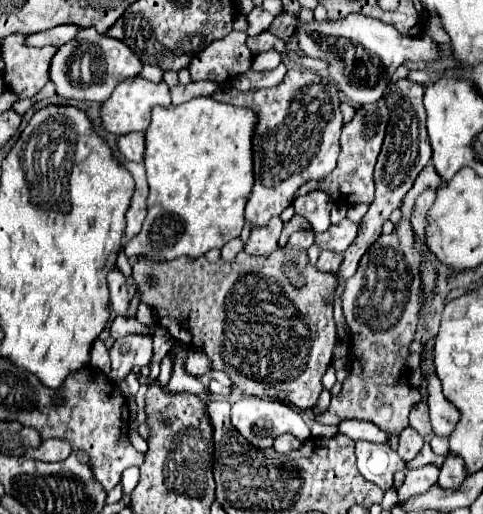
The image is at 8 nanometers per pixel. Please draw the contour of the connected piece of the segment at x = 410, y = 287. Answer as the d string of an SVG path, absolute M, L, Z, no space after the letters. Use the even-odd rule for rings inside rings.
M428 164L420 176L414 182L414 188L404 196L402 200L402 220L394 226L390 236L380 236L370 248L368 252L362 256L360 266L356 270L356 274L346 280L346 290L342 296L342 308L344 308L344 318L346 324L350 328L350 338L352 338L352 354L348 356L348 366L350 366L350 376L344 380L342 384L342 392L338 394L338 398L332 398L328 412L342 416L342 418L358 418L358 420L368 420L374 422L376 426L380 426L380 430L384 432L392 432L392 434L400 434L406 426L408 426L408 412L410 408L420 402L420 394L410 388L408 384L408 368L406 368L406 356L408 356L408 346L414 340L414 332L416 332L416 324L418 324L418 294L420 294L420 276L418 276L418 266L420 266L420 254L414 248L414 232L412 232L412 224L408 220L408 216L412 216L412 204L416 200L416 196L420 196L420 192L424 192L424 188L440 188L442 180L440 176L436 176L434 166ZM376 266L378 276L376 280L368 280L366 270Z

